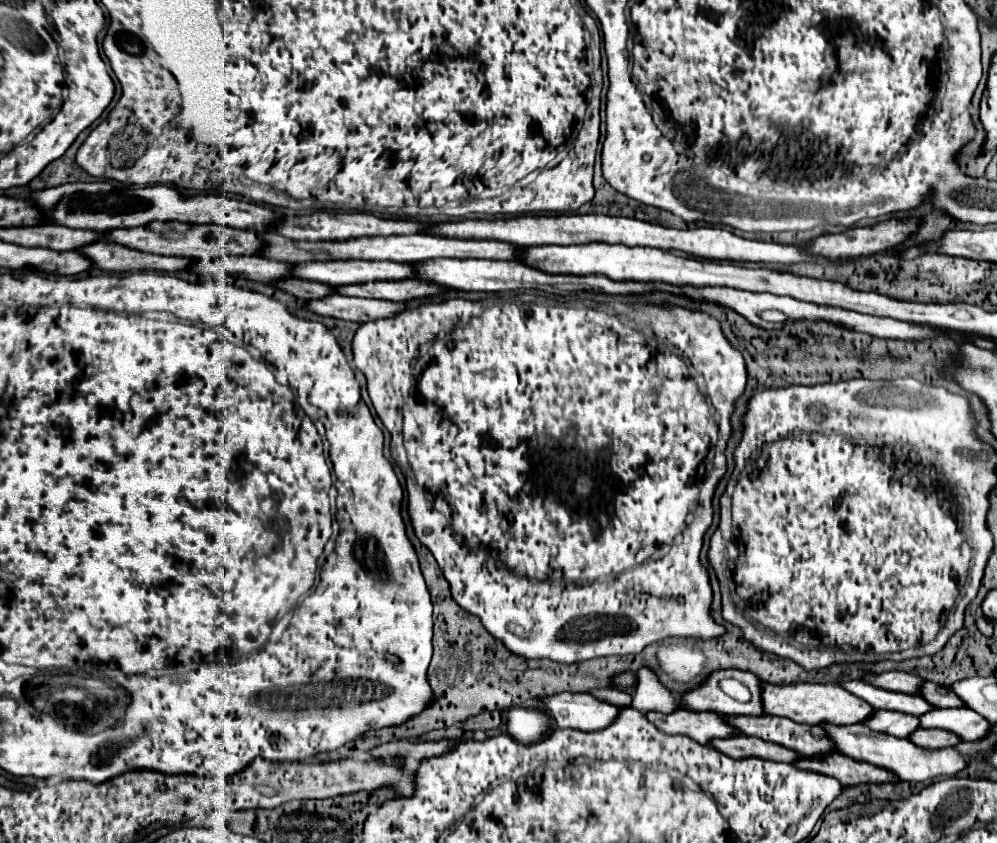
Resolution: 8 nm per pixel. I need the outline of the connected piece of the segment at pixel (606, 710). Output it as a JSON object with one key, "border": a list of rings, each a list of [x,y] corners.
{"border":[[[556,693],[556,697],[538,699],[552,715],[558,727],[578,731],[600,731],[614,723],[620,709],[608,701],[600,701],[590,693]]]}

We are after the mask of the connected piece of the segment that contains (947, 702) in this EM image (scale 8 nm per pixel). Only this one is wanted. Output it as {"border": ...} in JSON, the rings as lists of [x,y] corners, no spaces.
{"border":[[[924,683],[924,693],[922,697],[934,705],[934,707],[940,707],[940,709],[956,709],[956,707],[966,707],[964,701],[950,689],[950,687],[944,687],[944,685],[936,685],[936,683]]]}

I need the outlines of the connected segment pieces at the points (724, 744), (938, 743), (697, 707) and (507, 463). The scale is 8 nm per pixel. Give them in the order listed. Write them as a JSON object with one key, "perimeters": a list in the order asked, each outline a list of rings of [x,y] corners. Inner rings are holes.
{"perimeters":[[[[730,737],[730,739],[716,739],[710,743],[716,751],[732,757],[732,759],[744,759],[744,757],[760,757],[760,759],[772,759],[772,761],[784,761],[784,763],[794,763],[798,759],[804,759],[804,755],[786,749],[776,743],[762,741],[758,737]]],[[[918,729],[916,733],[912,733],[910,741],[926,749],[942,749],[942,747],[954,747],[962,739],[956,733],[944,729]]],[[[728,669],[728,671],[716,671],[712,673],[704,685],[700,685],[698,689],[680,695],[680,701],[686,709],[692,711],[716,711],[722,715],[764,715],[764,707],[762,707],[762,691],[760,691],[760,681],[756,681],[756,677],[752,677],[752,673],[740,673],[736,669]],[[722,679],[738,679],[742,685],[746,685],[752,693],[752,701],[750,703],[740,703],[736,699],[732,699],[730,695],[726,695],[720,689],[720,681]]],[[[450,299],[450,301],[444,301],[444,303],[428,303],[428,305],[420,305],[420,307],[416,307],[416,309],[406,309],[406,311],[402,311],[402,313],[400,313],[400,315],[398,315],[398,317],[394,317],[394,319],[378,319],[378,321],[372,321],[372,323],[364,323],[364,325],[362,325],[362,327],[360,327],[360,329],[358,329],[358,333],[356,333],[356,335],[354,335],[354,341],[352,341],[352,351],[354,351],[354,365],[356,365],[356,369],[360,369],[360,371],[362,371],[362,373],[364,373],[364,375],[366,375],[366,379],[368,379],[368,393],[370,393],[370,399],[372,399],[372,403],[374,403],[374,409],[376,409],[376,413],[377,413],[377,416],[378,416],[378,417],[379,417],[379,418],[380,418],[380,419],[381,419],[381,421],[382,421],[382,422],[383,422],[383,424],[384,424],[384,426],[385,426],[385,428],[386,428],[386,429],[387,429],[387,430],[388,430],[388,431],[389,431],[389,432],[390,432],[390,435],[391,435],[391,439],[392,439],[392,440],[391,440],[391,443],[390,443],[390,446],[391,446],[391,447],[393,447],[393,448],[390,448],[390,449],[391,449],[391,455],[392,455],[392,457],[393,457],[393,459],[394,459],[394,460],[395,460],[395,462],[396,462],[396,463],[397,463],[397,464],[399,464],[399,465],[400,465],[400,466],[401,466],[401,468],[402,468],[402,470],[403,470],[403,472],[404,472],[404,473],[405,473],[405,475],[406,475],[406,490],[407,490],[407,493],[408,493],[408,513],[410,513],[410,517],[412,517],[412,527],[414,527],[414,533],[416,533],[416,537],[418,537],[418,539],[420,539],[420,541],[422,541],[422,543],[424,543],[424,545],[426,545],[426,547],[428,547],[428,549],[430,549],[430,551],[432,551],[432,555],[434,555],[434,557],[436,557],[436,561],[438,561],[438,565],[440,565],[440,569],[442,569],[442,573],[444,573],[444,577],[446,577],[446,579],[448,579],[448,583],[450,583],[450,591],[452,591],[452,597],[454,597],[454,601],[456,601],[456,603],[458,603],[458,605],[460,605],[460,607],[462,607],[462,609],[466,609],[466,611],[470,611],[470,613],[474,613],[474,615],[478,615],[478,617],[480,617],[480,621],[482,621],[482,625],[484,625],[484,627],[486,627],[486,629],[488,629],[488,633],[492,633],[492,635],[494,635],[494,637],[496,637],[496,639],[500,639],[500,641],[502,641],[502,643],[504,643],[504,645],[506,645],[506,647],[508,647],[508,649],[512,649],[512,653],[520,653],[520,655],[522,655],[522,657],[528,657],[528,659],[542,659],[542,657],[546,657],[546,659],[552,659],[552,661],[560,661],[560,663],[576,663],[576,661],[588,661],[588,659],[594,659],[594,657],[608,657],[608,655],[630,655],[630,653],[632,653],[632,655],[634,655],[634,653],[640,653],[640,651],[642,651],[642,649],[644,649],[644,647],[646,647],[646,645],[650,645],[650,643],[654,643],[654,641],[662,641],[662,639],[666,639],[666,637],[696,637],[696,639],[712,639],[712,637],[720,637],[720,633],[724,633],[724,627],[722,627],[722,625],[716,625],[716,623],[714,623],[714,619],[712,619],[712,617],[710,617],[710,603],[712,603],[712,587],[710,587],[710,581],[708,581],[708,571],[706,571],[706,569],[704,569],[704,567],[702,567],[702,565],[700,565],[700,561],[698,561],[698,557],[700,557],[700,549],[702,549],[702,535],[704,535],[704,533],[706,533],[706,529],[708,529],[708,527],[710,527],[710,523],[712,523],[712,513],[714,513],[714,511],[712,511],[712,495],[714,495],[714,489],[716,489],[716,483],[718,483],[718,481],[720,481],[720,477],[722,477],[722,475],[724,475],[724,473],[726,473],[726,459],[724,459],[724,454],[723,454],[723,453],[724,453],[724,451],[725,451],[725,448],[726,448],[726,445],[727,445],[727,441],[728,441],[728,440],[729,440],[729,438],[730,438],[730,415],[732,415],[732,409],[734,409],[734,399],[738,399],[738,397],[740,397],[740,395],[742,395],[742,393],[744,393],[744,387],[746,387],[746,365],[744,365],[744,359],[742,359],[742,357],[740,357],[740,351],[736,351],[736,349],[735,349],[735,348],[734,348],[734,347],[733,347],[733,346],[732,346],[732,344],[731,344],[731,343],[730,343],[730,342],[729,342],[729,341],[728,341],[728,339],[726,339],[726,337],[725,337],[725,335],[724,335],[724,334],[723,334],[723,333],[722,333],[722,330],[721,330],[721,327],[720,327],[720,325],[718,325],[718,321],[716,321],[716,319],[714,319],[714,317],[710,317],[710,315],[704,315],[704,313],[700,313],[700,311],[688,311],[688,309],[682,309],[682,307],[674,307],[674,305],[662,305],[662,307],[652,307],[652,305],[651,305],[651,304],[644,304],[644,303],[642,303],[642,302],[640,302],[640,301],[637,301],[637,302],[633,302],[633,303],[631,303],[631,304],[623,304],[623,303],[621,303],[621,302],[619,302],[619,301],[612,301],[612,302],[610,302],[610,303],[609,303],[609,304],[608,304],[608,305],[609,305],[609,306],[612,306],[612,307],[613,307],[613,309],[614,309],[614,310],[613,310],[613,312],[616,312],[616,313],[629,313],[629,316],[628,316],[628,318],[629,318],[629,319],[630,319],[630,320],[632,320],[632,321],[633,321],[633,322],[634,322],[634,323],[635,323],[635,324],[637,324],[637,322],[641,322],[641,319],[645,319],[645,320],[652,320],[652,333],[650,333],[650,335],[648,335],[648,333],[646,333],[646,331],[640,331],[640,329],[636,329],[636,325],[634,325],[634,323],[632,323],[632,321],[628,321],[628,319],[624,319],[624,317],[620,317],[620,315],[610,315],[610,313],[604,313],[604,311],[596,311],[596,309],[566,309],[566,307],[552,307],[552,305],[538,305],[538,307],[536,307],[536,305],[518,305],[518,303],[504,303],[504,301],[482,301],[482,303],[478,303],[478,305],[472,305],[472,303],[470,303],[470,301],[464,301],[464,299]],[[476,307],[478,307],[478,309],[482,309],[482,313],[478,313],[478,315],[476,315],[476,317],[470,317],[470,319],[466,319],[466,321],[468,321],[468,323],[466,323],[466,325],[464,325],[464,327],[456,327],[456,325],[458,325],[458,323],[460,323],[460,321],[464,321],[464,309],[476,309]],[[714,413],[718,413],[718,415],[720,415],[720,421],[718,421],[718,437],[719,437],[719,438],[718,438],[718,442],[717,442],[717,443],[716,443],[716,444],[715,444],[715,445],[712,445],[712,441],[714,441],[714,439],[716,439],[716,419],[714,419],[714,415],[715,415],[715,414],[714,414]],[[710,445],[712,445],[712,447],[714,447],[714,448],[715,448],[715,455],[714,455],[714,459],[710,459]],[[684,531],[686,531],[686,541],[682,541],[682,543],[678,543],[678,545],[672,545],[672,541],[674,541],[674,539],[676,539],[676,537],[678,537],[678,535],[680,535],[680,533],[684,533]]]]}

